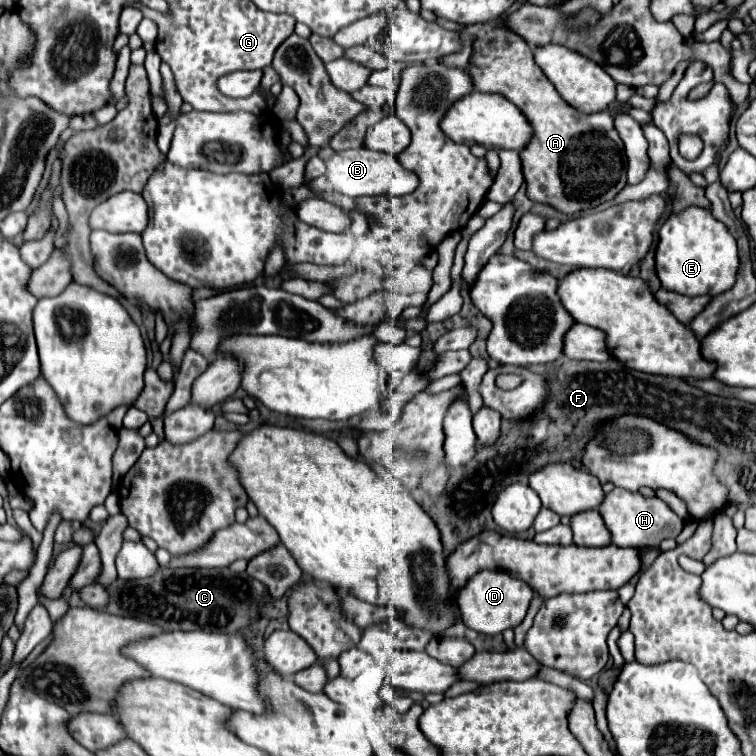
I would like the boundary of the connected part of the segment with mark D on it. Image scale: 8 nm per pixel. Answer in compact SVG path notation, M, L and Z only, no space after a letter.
M482 570L480 574L468 580L468 584L462 588L458 596L460 618L468 628L486 636L496 636L502 634L506 628L516 628L524 620L532 598L534 598L532 588L522 580L512 578L506 572Z

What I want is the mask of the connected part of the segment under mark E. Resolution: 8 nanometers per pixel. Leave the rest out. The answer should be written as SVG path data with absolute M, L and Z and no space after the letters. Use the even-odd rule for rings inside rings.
M692 206L680 214L672 214L662 224L656 250L656 272L662 288L684 296L718 296L734 286L738 266L740 260L734 236L728 232L726 224L712 216L710 210Z

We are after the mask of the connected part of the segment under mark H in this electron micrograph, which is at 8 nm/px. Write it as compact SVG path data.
M614 488L610 494L606 494L600 506L600 514L606 522L606 528L612 532L612 542L622 548L658 548L662 540L676 538L684 528L684 520L672 512L666 502L656 496L644 498L640 492L630 492L624 488Z

